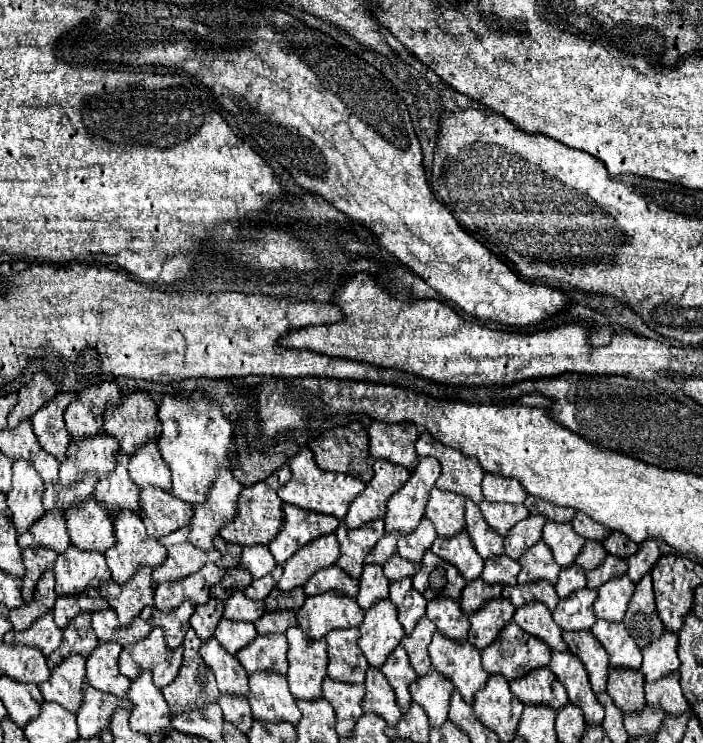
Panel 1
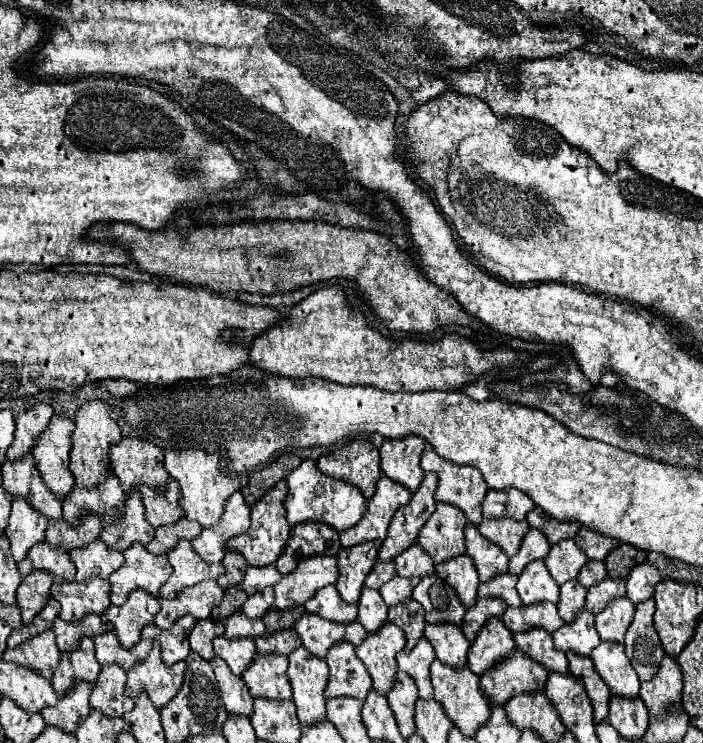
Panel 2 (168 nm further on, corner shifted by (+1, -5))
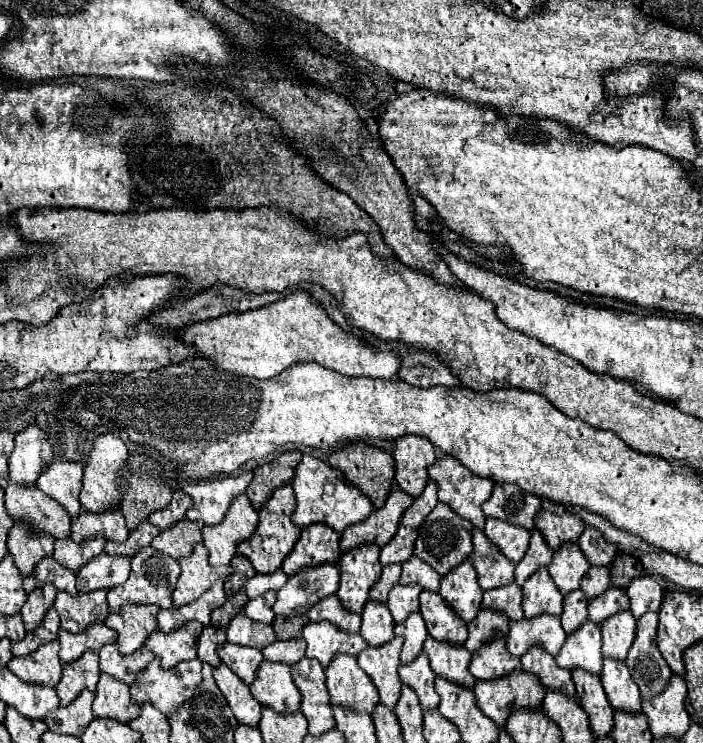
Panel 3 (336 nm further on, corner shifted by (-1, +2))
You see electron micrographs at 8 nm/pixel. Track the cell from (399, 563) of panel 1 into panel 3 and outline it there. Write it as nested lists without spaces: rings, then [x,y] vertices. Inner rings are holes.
[[[395,585],[389,591],[387,607],[389,607],[395,623],[403,623],[411,613],[419,611],[419,593],[421,591],[423,591],[421,587],[403,587],[403,585]]]

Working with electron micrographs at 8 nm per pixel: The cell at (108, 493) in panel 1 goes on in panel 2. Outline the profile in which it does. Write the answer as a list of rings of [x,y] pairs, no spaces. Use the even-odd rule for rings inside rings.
[[[131,490],[125,498],[125,504],[119,514],[119,522],[107,522],[101,518],[103,530],[99,538],[113,546],[113,550],[125,550],[125,546],[131,546],[133,542],[149,544],[153,538],[153,526],[145,520],[145,508],[141,502],[141,494],[137,490]]]

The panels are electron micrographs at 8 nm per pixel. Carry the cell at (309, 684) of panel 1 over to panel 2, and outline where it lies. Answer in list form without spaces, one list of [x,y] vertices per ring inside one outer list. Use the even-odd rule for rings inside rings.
[[[299,646],[289,654],[287,676],[293,688],[293,702],[297,706],[299,722],[315,724],[319,720],[325,720],[323,690],[329,676],[327,662]]]

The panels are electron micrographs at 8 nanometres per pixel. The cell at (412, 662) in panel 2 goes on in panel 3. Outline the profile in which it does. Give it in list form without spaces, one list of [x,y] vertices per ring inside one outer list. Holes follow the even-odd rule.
[[[419,655],[419,659],[415,659],[415,663],[409,663],[407,667],[399,667],[399,677],[401,683],[409,685],[417,697],[419,697],[419,705],[423,709],[437,709],[439,705],[439,695],[435,693],[435,673],[431,671],[429,663],[427,663],[427,655]]]

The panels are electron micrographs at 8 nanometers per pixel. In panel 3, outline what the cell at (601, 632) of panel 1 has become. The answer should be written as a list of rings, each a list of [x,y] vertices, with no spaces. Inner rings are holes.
[[[605,659],[601,683],[605,689],[605,695],[615,711],[625,713],[641,713],[641,697],[639,689],[635,687],[627,665],[615,663],[615,659]]]

